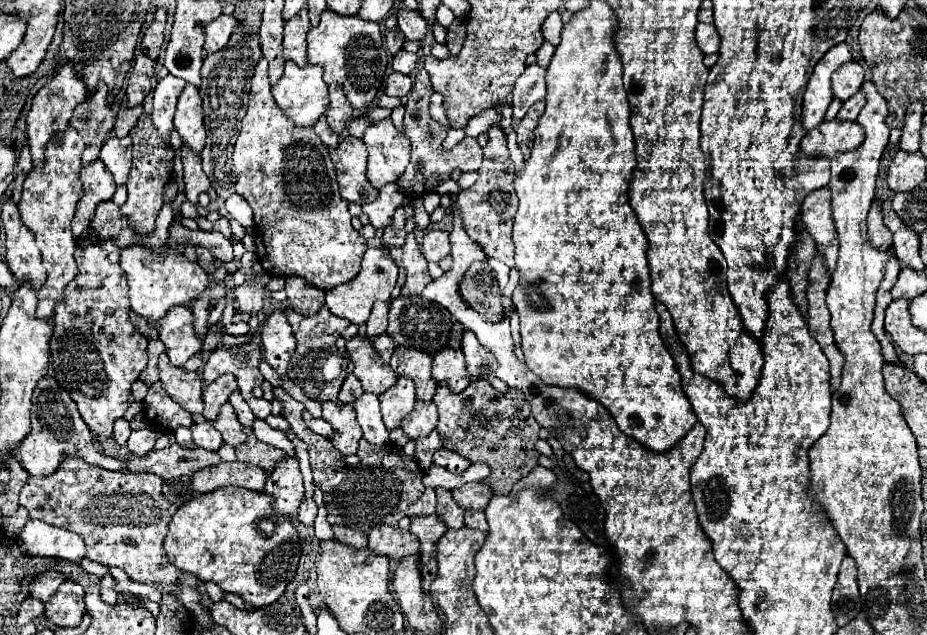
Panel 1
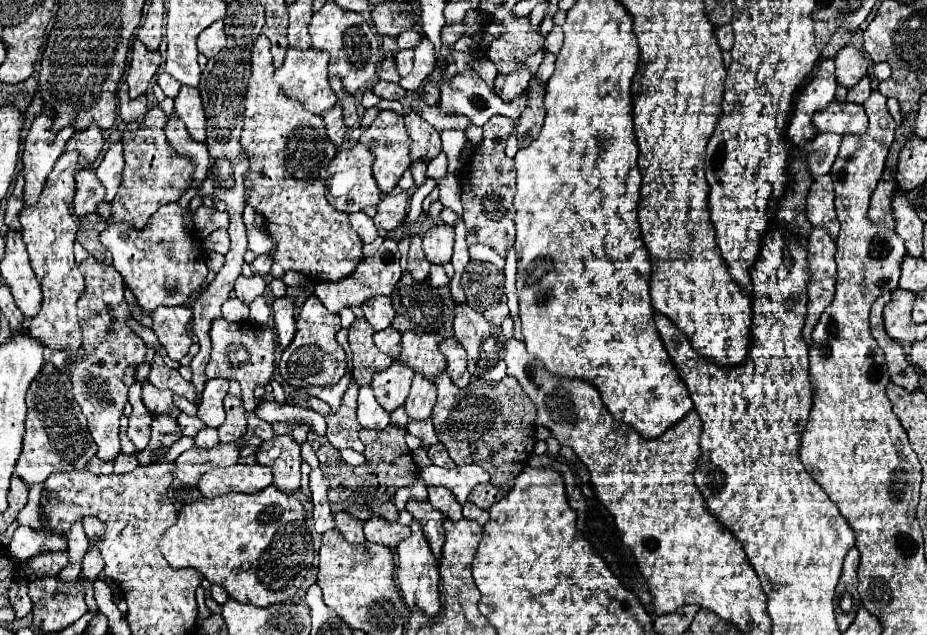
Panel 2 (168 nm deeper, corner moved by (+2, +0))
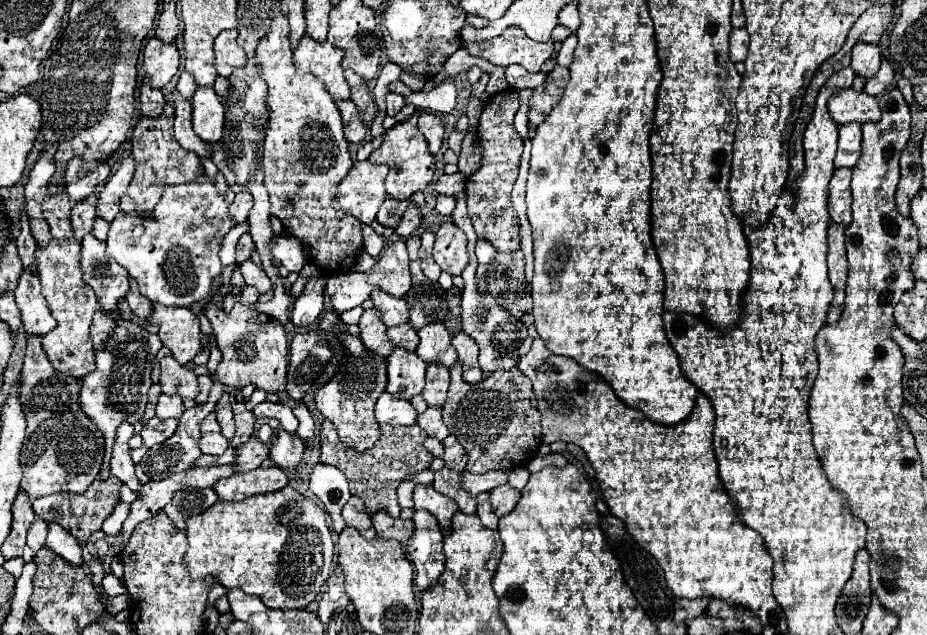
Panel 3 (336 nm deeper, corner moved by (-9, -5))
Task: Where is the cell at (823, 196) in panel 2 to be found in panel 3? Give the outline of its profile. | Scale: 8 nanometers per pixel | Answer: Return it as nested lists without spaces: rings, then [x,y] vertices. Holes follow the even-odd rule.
[[[838,168],[830,180],[828,194],[828,214],[832,222],[850,224],[850,168]]]

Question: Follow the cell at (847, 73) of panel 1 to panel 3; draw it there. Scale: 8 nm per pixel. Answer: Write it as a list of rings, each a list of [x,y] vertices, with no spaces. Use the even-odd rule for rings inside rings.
[[[858,42],[852,50],[852,68],[856,72],[856,76],[870,80],[878,68],[880,68],[880,48],[878,44],[862,44]]]

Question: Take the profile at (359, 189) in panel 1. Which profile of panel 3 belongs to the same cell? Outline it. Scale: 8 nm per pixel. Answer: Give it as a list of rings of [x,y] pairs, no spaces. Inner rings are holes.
[[[370,160],[354,162],[346,178],[338,184],[338,194],[334,196],[332,206],[352,214],[362,224],[372,224],[378,208],[388,198],[384,188],[386,176],[386,164],[372,164]]]

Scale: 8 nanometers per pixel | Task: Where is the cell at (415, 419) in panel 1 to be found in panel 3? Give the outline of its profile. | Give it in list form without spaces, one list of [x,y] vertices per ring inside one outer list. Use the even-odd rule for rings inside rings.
[[[428,364],[426,386],[422,390],[422,398],[428,402],[428,406],[436,406],[436,408],[444,406],[446,392],[448,392],[448,382],[450,382],[448,368],[436,366],[436,364]]]

